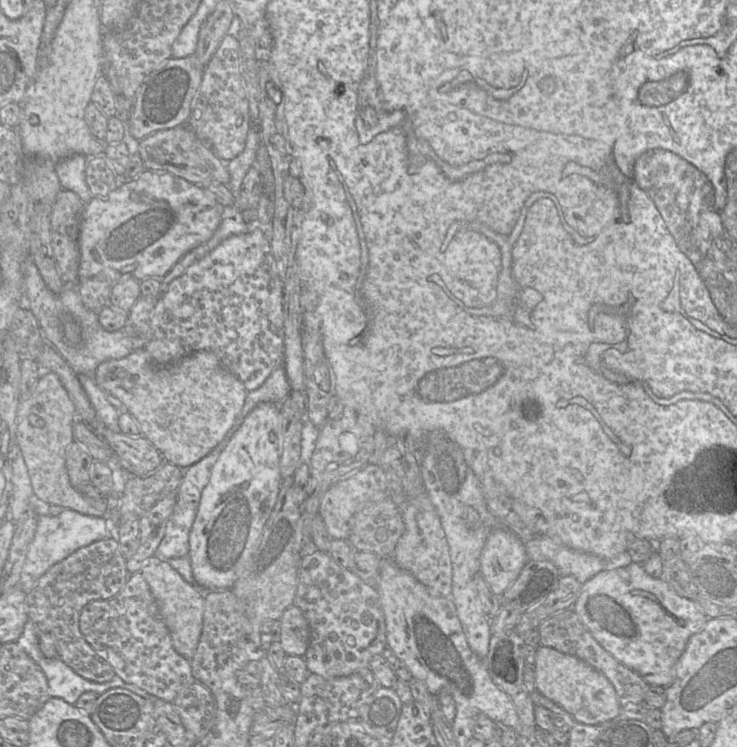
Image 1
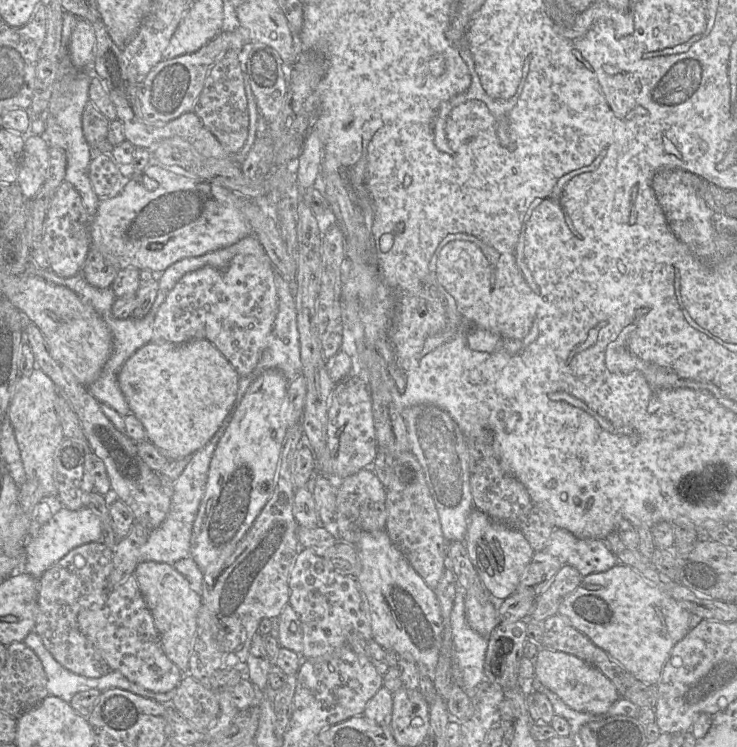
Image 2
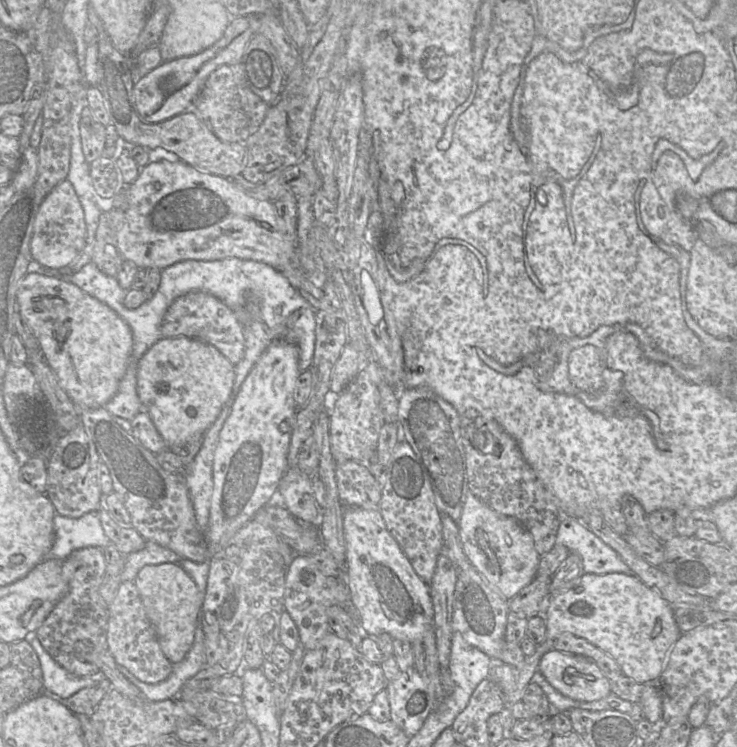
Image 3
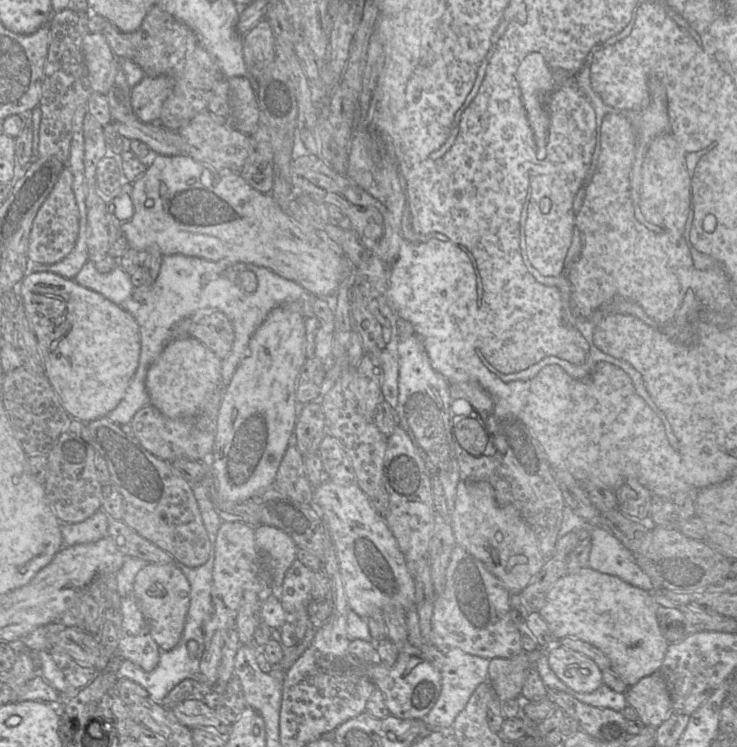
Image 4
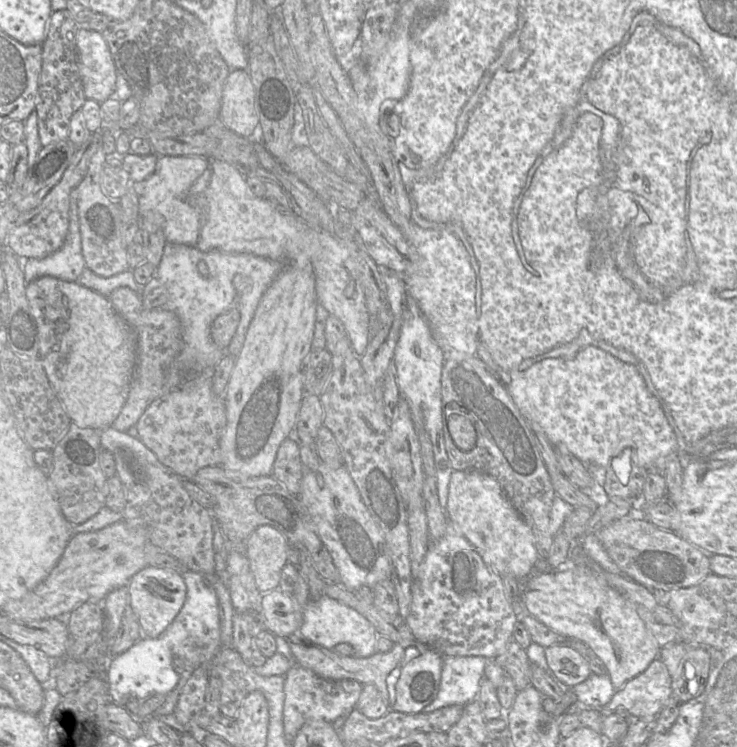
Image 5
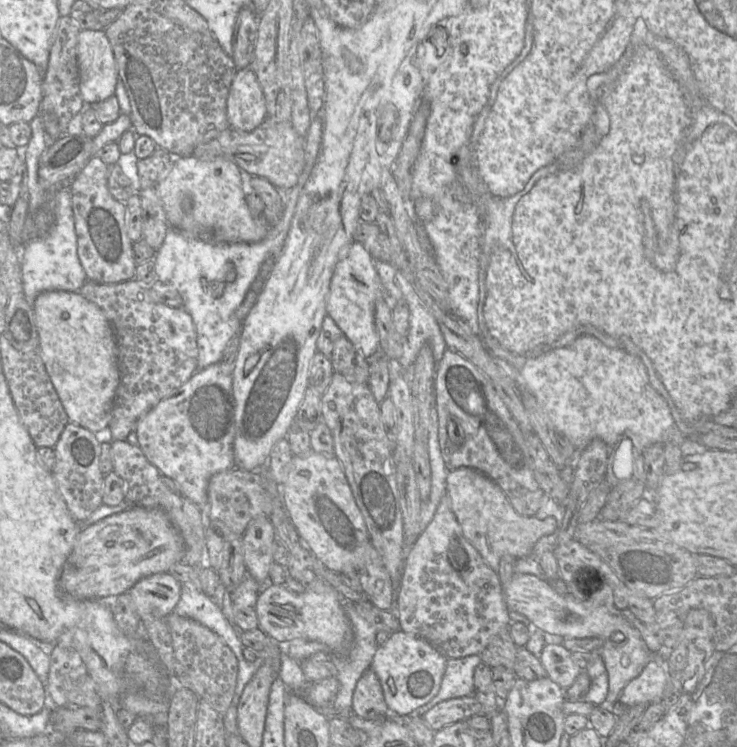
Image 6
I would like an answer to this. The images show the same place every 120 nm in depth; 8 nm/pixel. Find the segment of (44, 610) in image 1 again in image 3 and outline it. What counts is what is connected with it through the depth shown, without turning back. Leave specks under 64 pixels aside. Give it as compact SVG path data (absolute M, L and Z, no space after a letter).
M87 547L73 551L62 561L62 575L67 582L68 591L36 631L36 637L51 658L76 677L89 677L100 672L95 664L76 658L74 647L78 641L89 641L95 651L108 651L106 632L109 605L99 593L105 570L102 549Z

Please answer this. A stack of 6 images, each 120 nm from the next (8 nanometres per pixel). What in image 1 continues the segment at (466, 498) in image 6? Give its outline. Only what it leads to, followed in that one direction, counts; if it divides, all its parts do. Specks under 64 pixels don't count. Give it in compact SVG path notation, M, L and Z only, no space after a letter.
M493 530L485 543L480 558L480 573L491 591L498 597L518 578L529 561L525 542L510 530Z

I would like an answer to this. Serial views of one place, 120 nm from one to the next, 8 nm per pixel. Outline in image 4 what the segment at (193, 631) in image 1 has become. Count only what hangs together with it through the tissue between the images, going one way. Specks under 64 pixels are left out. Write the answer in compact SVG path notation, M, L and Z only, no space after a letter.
M177 562L148 564L135 576L132 596L147 620L151 636L161 651L172 650L180 641L190 606L190 584Z

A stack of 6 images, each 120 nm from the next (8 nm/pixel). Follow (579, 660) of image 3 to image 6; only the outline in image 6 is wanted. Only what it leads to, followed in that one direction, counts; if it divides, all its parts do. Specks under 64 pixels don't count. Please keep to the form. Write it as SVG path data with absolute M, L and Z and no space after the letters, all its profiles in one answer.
M545 644L539 660L547 676L562 689L569 688L582 672L573 661L572 653L559 644Z

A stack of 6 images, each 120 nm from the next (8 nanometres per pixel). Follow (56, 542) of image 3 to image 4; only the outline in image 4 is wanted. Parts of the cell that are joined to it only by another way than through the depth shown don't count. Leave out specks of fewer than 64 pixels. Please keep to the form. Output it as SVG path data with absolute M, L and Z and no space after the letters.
M98 510L91 517L79 523L60 522L63 546L94 543L108 536L110 518Z

